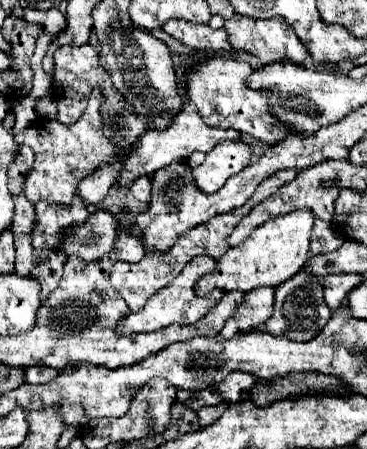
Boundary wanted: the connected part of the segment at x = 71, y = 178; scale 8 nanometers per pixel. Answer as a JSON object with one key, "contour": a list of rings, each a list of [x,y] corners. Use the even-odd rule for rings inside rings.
{"contour":[[[96,89],[90,99],[84,115],[72,123],[64,125],[60,121],[50,119],[36,119],[28,129],[20,131],[16,135],[16,143],[28,145],[36,159],[30,167],[26,179],[24,179],[24,195],[30,199],[30,203],[36,203],[38,199],[44,199],[48,203],[58,205],[70,205],[72,197],[78,193],[76,183],[90,173],[94,167],[116,155],[116,147],[102,135],[102,119],[100,119],[100,89]]]}

